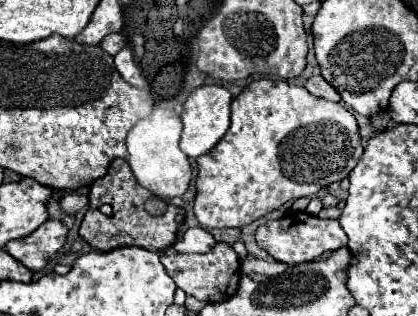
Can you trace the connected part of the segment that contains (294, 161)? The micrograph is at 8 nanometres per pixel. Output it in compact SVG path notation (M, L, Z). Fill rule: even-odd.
M261 78L251 82L233 102L231 102L231 128L229 132L221 138L221 144L217 144L217 148L213 148L213 152L207 152L205 156L197 158L199 164L199 174L197 174L197 196L195 196L195 216L199 220L199 224L203 228L243 228L245 224L281 208L285 202L303 198L303 196L315 196L319 190L331 186L333 182L341 182L343 178L347 178L351 174L351 170L355 168L357 160L363 154L363 146L361 146L361 138L359 138L359 126L355 116L343 106L343 104L335 104L335 102L327 102L323 98L317 98L313 94L309 94L305 88L283 82L283 80L271 80L271 78Z

